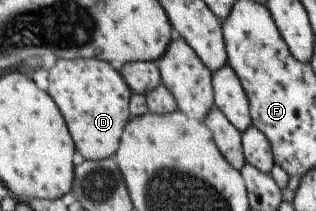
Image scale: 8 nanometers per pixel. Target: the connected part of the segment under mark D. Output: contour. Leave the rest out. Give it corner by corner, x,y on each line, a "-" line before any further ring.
91,55
85,59
58,59
50,68
49,94
56,99
57,106
60,106
61,112
68,122
69,130
72,131
76,142
76,149
89,161
113,158
120,149
125,127
132,116
130,102
133,93
132,87
121,74
119,66

